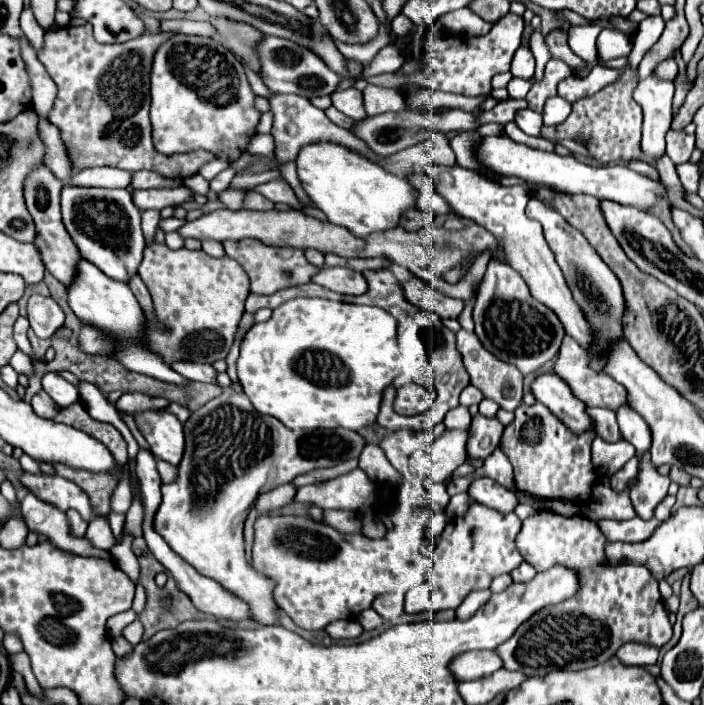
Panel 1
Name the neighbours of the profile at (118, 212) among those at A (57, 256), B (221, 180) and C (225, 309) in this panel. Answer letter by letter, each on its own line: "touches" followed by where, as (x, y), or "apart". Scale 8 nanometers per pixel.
A: touches (64, 226)
B: apart
C: touches (141, 259)

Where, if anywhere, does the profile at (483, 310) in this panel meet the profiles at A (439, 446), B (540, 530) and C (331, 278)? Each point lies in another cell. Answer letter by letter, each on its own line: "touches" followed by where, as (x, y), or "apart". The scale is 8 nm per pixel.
A: apart
B: apart
C: apart

